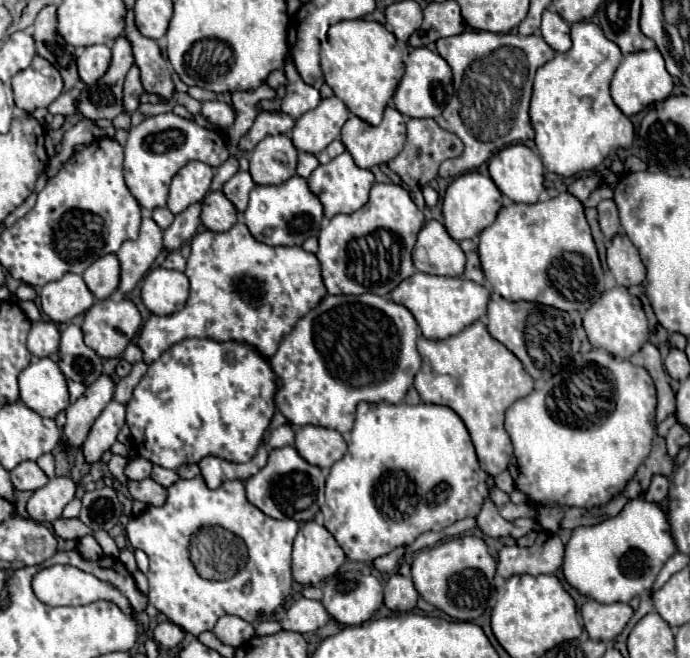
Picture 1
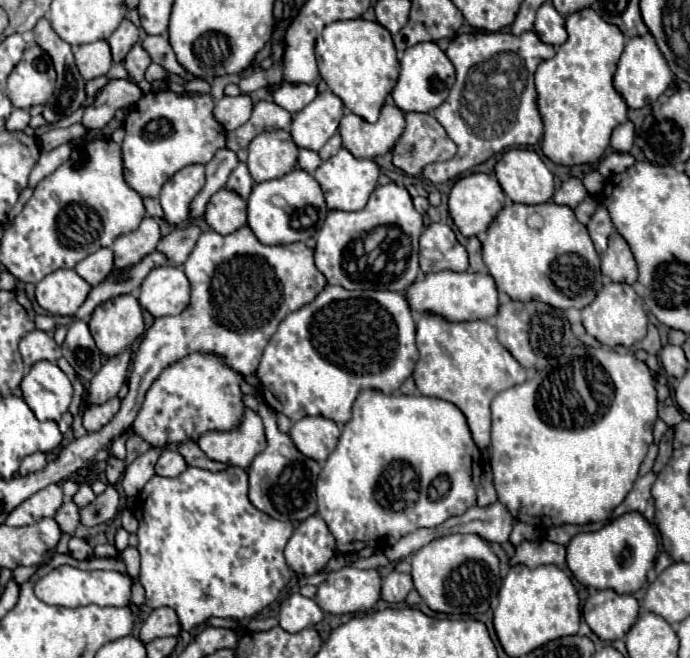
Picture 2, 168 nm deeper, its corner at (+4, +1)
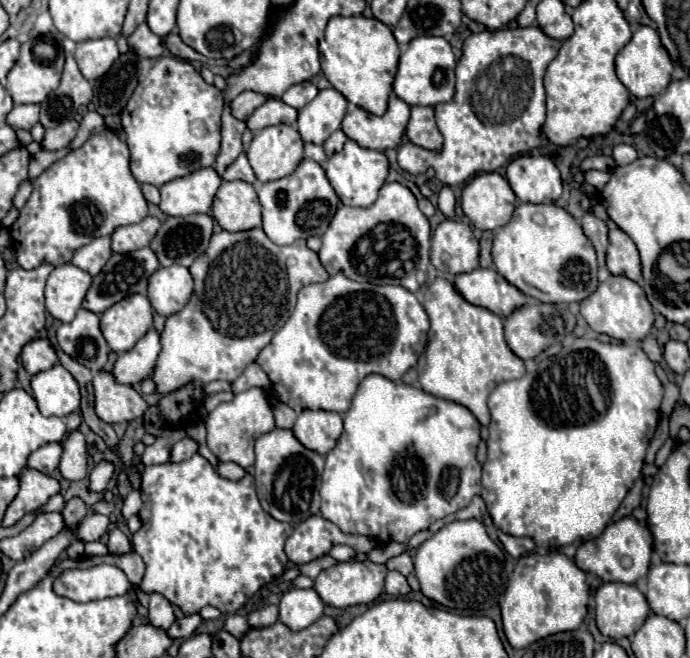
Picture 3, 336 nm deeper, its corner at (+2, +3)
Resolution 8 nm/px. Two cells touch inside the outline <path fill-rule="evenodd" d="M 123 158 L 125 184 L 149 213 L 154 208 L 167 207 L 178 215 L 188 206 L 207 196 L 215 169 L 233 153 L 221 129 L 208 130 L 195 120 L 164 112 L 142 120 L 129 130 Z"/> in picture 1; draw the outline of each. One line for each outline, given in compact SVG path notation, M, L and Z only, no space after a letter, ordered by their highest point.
M164 112L142 120L138 126L129 130L125 145L125 184L146 213L154 208L167 207L172 178L183 166L199 161L215 170L233 153L221 129L208 130L195 120L188 120L174 112Z
M193 161L183 166L173 176L167 208L172 214L178 215L186 210L188 206L199 202L207 196L215 171L204 162Z

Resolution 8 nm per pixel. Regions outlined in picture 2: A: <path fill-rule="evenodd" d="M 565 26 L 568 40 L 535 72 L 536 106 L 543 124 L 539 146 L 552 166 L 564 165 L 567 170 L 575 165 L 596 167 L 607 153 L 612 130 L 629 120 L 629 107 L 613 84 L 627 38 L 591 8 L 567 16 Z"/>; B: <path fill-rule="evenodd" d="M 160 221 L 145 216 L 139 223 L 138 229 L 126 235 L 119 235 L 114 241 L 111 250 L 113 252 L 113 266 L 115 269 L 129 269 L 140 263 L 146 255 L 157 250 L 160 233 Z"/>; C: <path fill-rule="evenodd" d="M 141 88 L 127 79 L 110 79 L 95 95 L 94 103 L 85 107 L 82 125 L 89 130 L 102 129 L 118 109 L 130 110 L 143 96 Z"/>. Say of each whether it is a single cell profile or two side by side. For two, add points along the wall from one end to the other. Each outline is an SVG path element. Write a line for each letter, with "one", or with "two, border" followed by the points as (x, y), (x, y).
A: one
B: one
C: one

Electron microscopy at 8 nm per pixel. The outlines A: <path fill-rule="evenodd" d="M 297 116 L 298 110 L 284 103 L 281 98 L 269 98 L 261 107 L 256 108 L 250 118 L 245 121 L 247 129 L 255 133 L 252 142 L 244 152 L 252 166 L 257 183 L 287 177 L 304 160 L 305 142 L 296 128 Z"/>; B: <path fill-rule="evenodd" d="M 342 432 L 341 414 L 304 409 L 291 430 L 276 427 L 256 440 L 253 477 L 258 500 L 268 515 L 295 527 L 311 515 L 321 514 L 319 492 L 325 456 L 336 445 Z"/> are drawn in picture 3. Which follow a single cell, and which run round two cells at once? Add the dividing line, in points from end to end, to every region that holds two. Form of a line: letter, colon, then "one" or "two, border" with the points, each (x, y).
A: two, border (295, 127), (285, 123), (271, 124), (255, 133)
B: two, border (291, 429), (294, 436), (302, 444), (324, 456)

